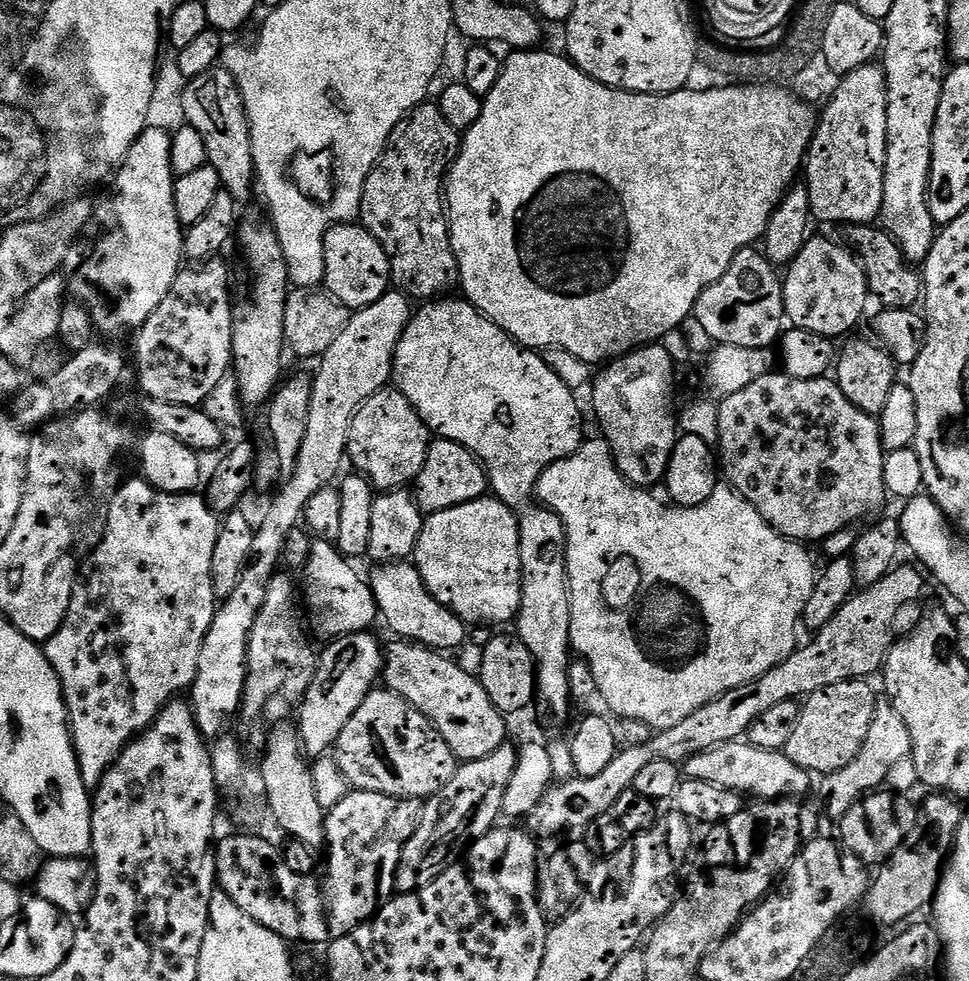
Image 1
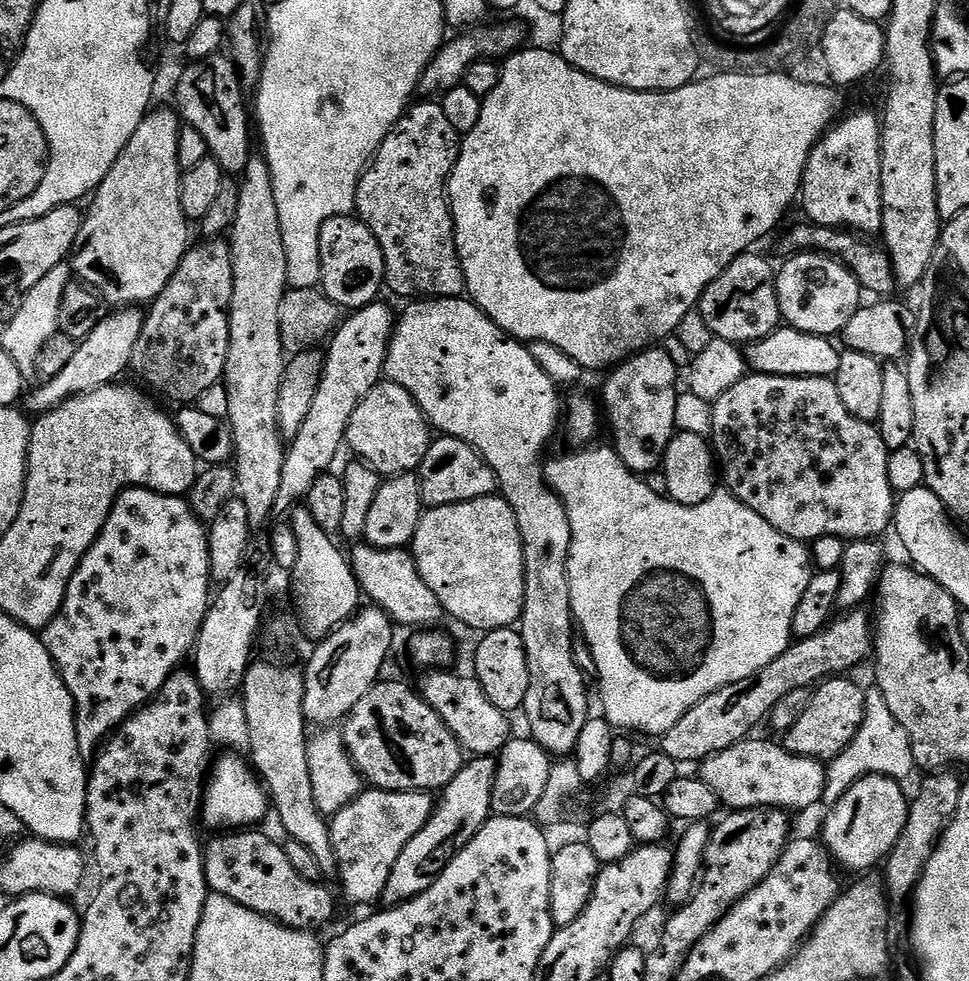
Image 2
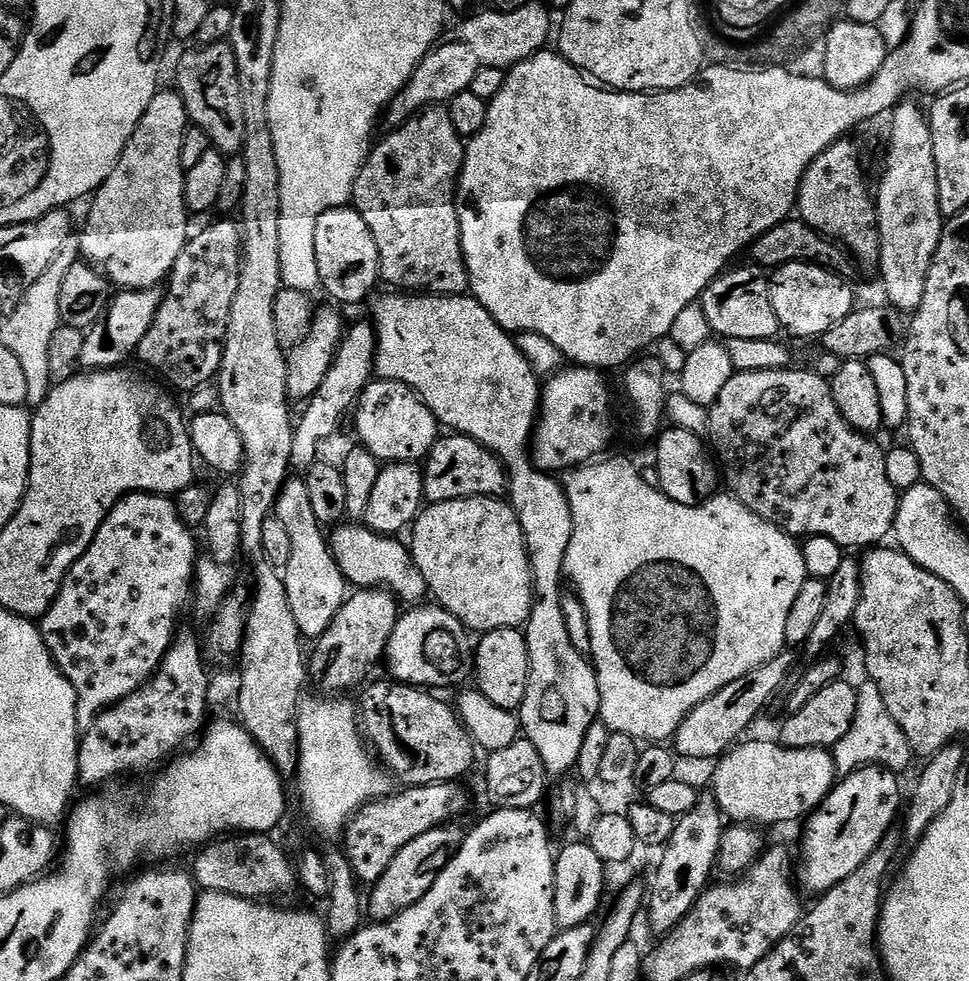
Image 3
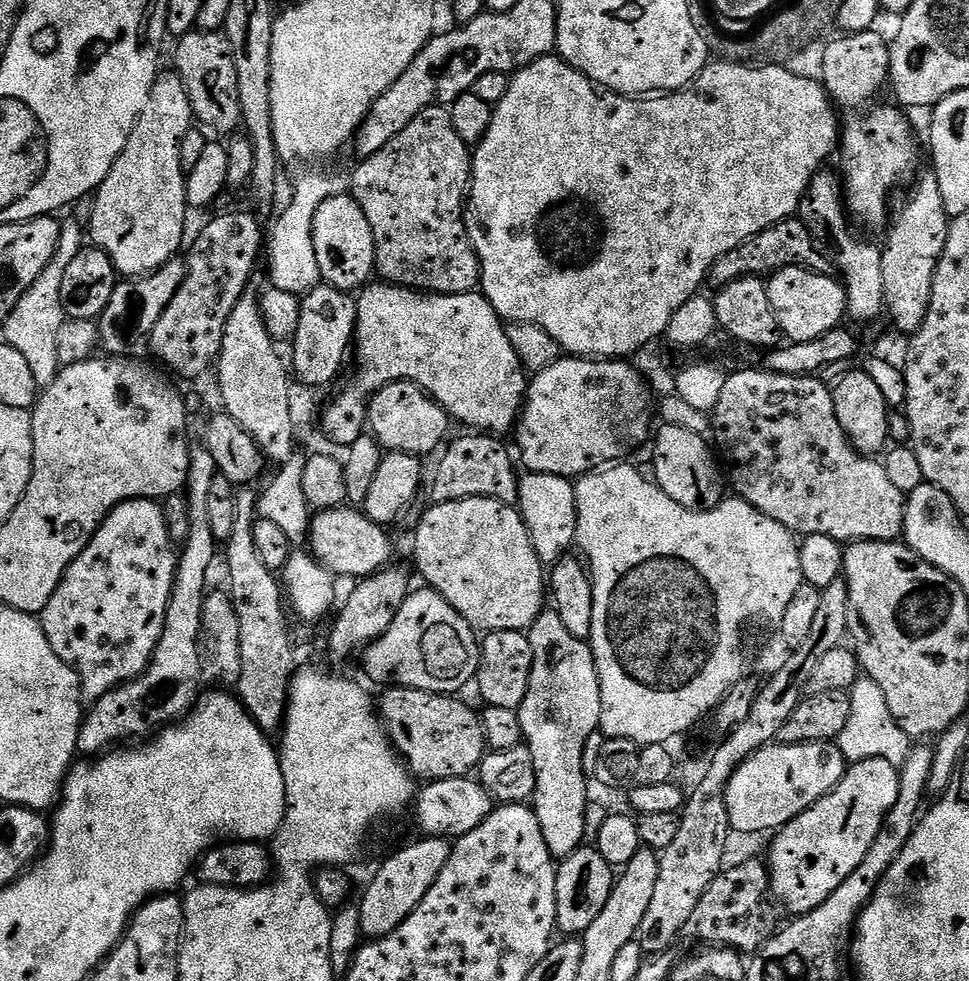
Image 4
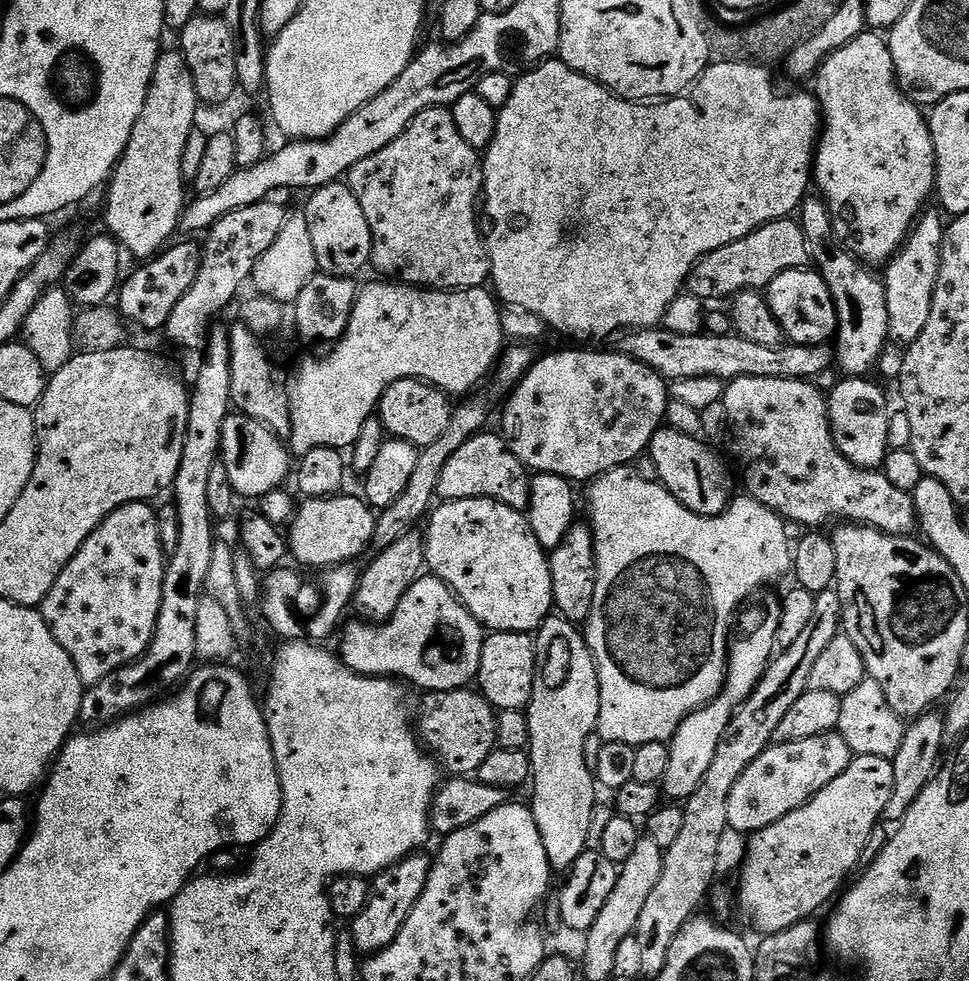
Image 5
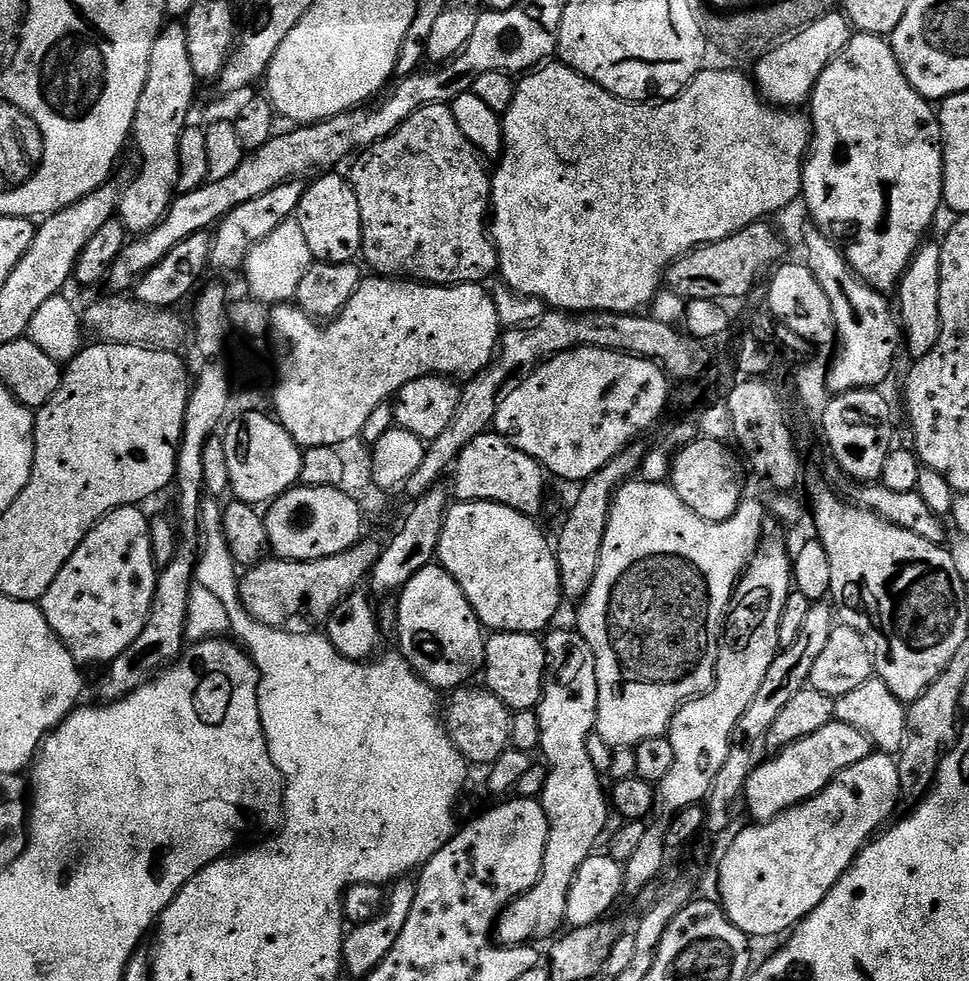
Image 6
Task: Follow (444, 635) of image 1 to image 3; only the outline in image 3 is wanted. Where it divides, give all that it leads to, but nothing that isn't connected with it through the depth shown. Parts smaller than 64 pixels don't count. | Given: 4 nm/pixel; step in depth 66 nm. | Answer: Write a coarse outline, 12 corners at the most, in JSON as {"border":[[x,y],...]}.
{"border":[[356,522],[330,536],[349,585],[420,606],[428,583],[407,543]]}

